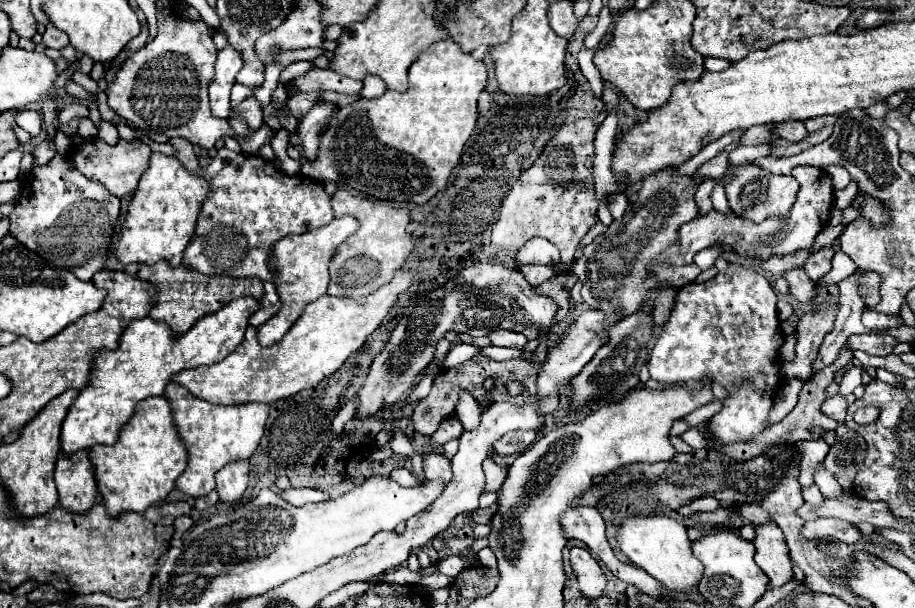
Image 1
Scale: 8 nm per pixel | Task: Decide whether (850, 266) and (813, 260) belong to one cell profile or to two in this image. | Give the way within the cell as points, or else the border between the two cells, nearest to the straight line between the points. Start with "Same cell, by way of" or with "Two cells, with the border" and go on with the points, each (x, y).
Two cells, with the border (815, 282), (817, 280), (820, 280), (831, 270), (831, 260), (835, 255), (835, 252)

